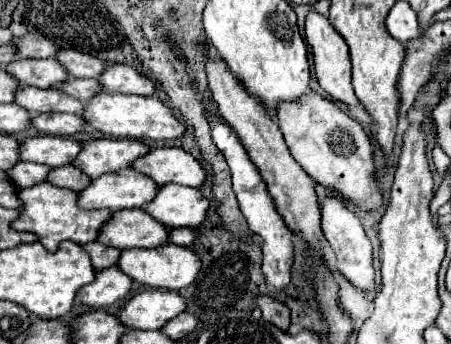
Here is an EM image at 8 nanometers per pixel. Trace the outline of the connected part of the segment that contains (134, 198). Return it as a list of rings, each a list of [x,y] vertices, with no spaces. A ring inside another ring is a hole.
[[[123,169],[93,179],[79,195],[77,203],[85,209],[133,209],[151,201],[157,193],[157,183],[139,175],[135,169]]]

